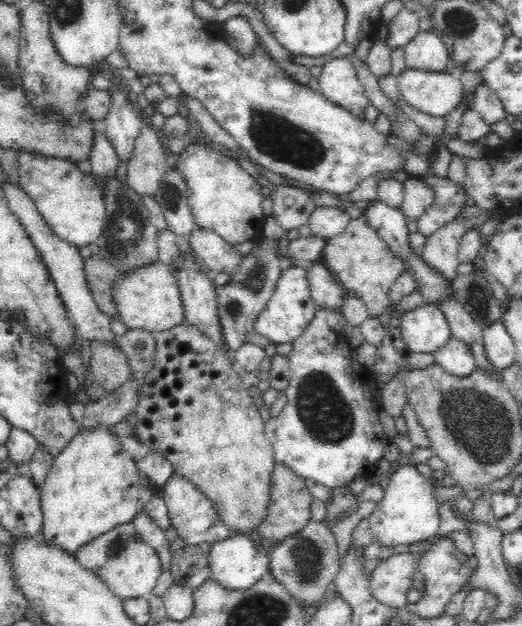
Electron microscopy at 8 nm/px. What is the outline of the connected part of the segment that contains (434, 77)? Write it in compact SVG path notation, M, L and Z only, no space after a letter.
M406 67L396 79L402 100L432 117L447 117L453 107L463 104L465 90L455 74Z

